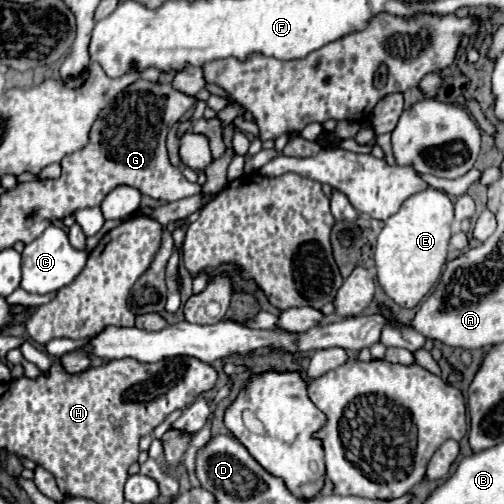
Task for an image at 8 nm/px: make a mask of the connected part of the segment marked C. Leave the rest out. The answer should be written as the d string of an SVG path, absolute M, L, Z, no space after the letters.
M48 226L34 242L26 244L22 252L22 288L30 294L50 294L68 286L84 268L88 258L86 250L72 248L68 234L58 226Z

